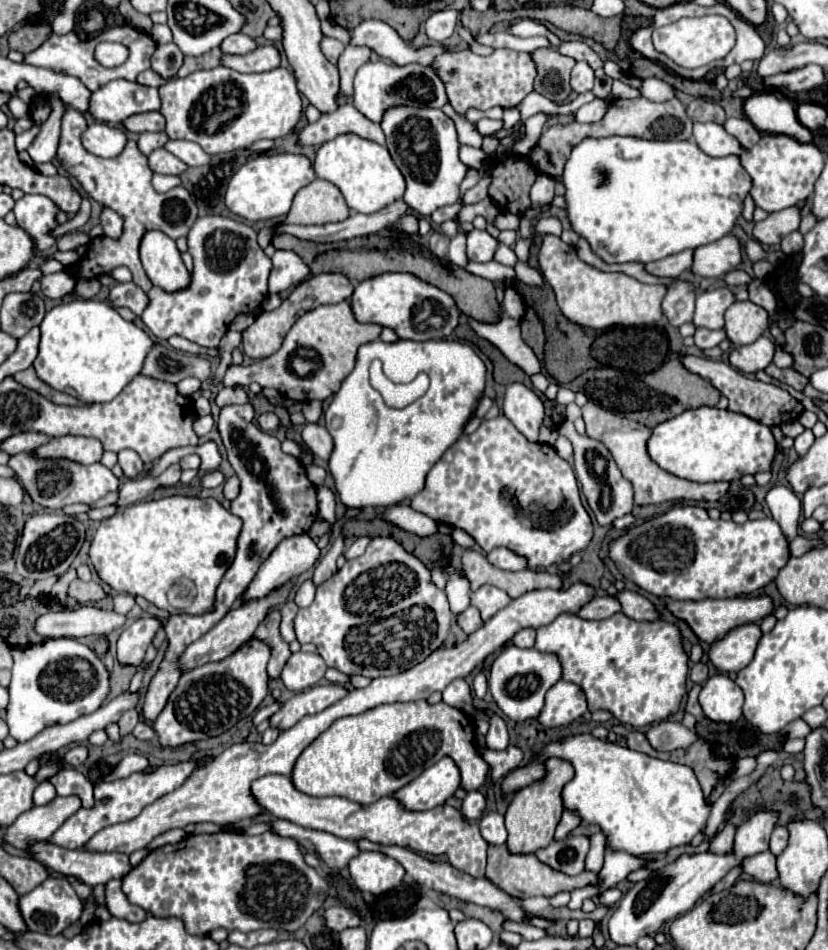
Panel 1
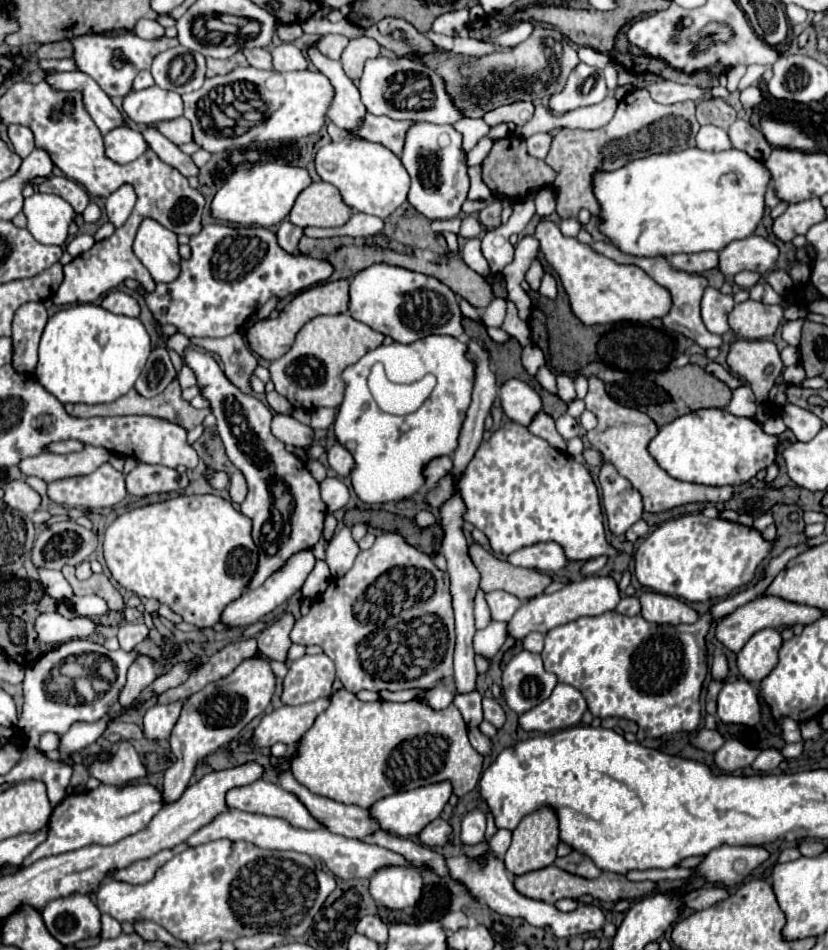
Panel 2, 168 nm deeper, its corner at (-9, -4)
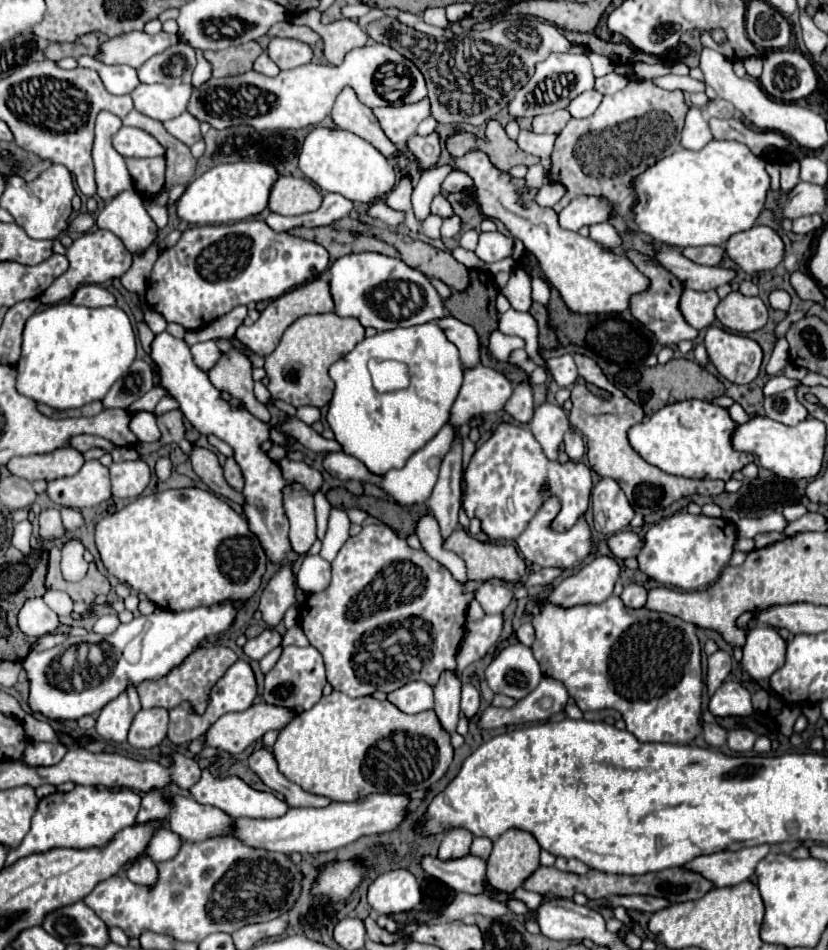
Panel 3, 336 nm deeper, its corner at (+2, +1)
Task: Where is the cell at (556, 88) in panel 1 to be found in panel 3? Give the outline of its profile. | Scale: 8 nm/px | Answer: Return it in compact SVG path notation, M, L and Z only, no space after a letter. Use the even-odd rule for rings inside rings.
M388 13L368 27L368 35L378 43L390 45L420 69L428 85L432 117L440 125L452 127L486 123L510 103L516 89L530 79L538 61L544 61L550 53L564 53L570 49L570 41L554 25L538 19L498 21L484 31L470 29L452 35L452 39L434 39L406 25L398 25L394 15Z

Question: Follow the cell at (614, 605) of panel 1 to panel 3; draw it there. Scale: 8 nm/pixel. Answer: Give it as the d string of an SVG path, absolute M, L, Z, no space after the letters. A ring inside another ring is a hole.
M632 583L632 585L628 585L628 587L624 587L624 591L622 591L622 601L624 601L624 605L626 607L644 607L646 605L646 597L648 597L648 591L642 587L642 585L636 585L636 583Z

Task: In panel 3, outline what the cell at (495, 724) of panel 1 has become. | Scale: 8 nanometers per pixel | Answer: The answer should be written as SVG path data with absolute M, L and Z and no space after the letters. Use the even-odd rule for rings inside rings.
M464 683L462 685L462 701L460 701L460 709L466 717L474 717L480 709L480 693L472 683Z

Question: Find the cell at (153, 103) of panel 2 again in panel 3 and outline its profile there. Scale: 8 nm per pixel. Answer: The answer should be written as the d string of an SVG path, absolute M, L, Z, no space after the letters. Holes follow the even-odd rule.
M140 83L132 91L134 107L140 113L154 117L158 121L168 121L182 115L186 111L190 95L192 95L192 85L186 85L186 83L180 83L180 85Z

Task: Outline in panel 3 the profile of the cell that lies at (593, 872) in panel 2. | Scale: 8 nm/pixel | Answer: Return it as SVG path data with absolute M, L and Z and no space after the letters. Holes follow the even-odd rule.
M558 857L558 859L556 859L556 867L558 867L560 871L570 871L570 873L578 873L578 875L588 873L588 867L586 867L582 861L578 861L578 859Z

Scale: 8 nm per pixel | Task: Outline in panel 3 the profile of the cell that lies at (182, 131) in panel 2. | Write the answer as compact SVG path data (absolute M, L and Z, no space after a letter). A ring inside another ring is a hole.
M182 113L180 117L166 121L164 127L166 127L166 131L170 135L174 135L176 139L180 139L186 145L194 145L196 141L202 139L200 121L194 115L190 115L190 113Z

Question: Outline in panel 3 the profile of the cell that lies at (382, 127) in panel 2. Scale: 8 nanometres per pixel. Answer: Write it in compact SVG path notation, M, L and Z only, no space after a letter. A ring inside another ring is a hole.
M422 99L412 105L376 107L374 115L380 121L384 133L390 137L390 141L402 147L416 133L418 123L430 115L430 101Z

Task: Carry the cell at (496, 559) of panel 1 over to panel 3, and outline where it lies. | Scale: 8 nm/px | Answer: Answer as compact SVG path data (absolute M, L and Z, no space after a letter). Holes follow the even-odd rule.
M548 497L542 507L538 509L538 513L532 517L532 521L528 523L528 527L522 531L522 535L516 539L518 549L522 551L524 559L530 563L536 563L540 567L558 567L558 569L578 569L586 555L592 553L594 547L594 537L592 537L592 529L588 525L588 521L584 519L584 515L576 521L576 525L572 525L568 531L552 531L550 525L556 519L556 515L560 513L560 499L558 497Z

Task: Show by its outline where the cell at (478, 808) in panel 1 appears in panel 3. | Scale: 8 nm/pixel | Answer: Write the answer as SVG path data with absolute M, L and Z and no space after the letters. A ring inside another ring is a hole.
M452 829L444 835L440 849L438 849L438 859L440 861L448 861L448 859L458 859L468 855L470 843L472 843L472 835L466 833L466 829Z

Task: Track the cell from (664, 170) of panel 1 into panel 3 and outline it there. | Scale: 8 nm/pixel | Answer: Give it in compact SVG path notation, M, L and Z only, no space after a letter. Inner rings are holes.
M710 141L706 147L702 147L700 151L688 151L688 149L678 149L676 153L672 153L670 157L658 161L658 165L652 165L650 169L646 169L646 173L642 173L642 177L638 177L636 185L634 185L634 195L638 197L638 205L634 207L634 223L638 225L638 233L652 237L658 243L666 243L666 245L676 245L676 247L694 247L694 245L724 245L732 235L750 229L760 211L764 209L766 203L766 195L768 195L768 187L770 187L770 175L764 169L764 159L754 155L746 145L736 143L736 141Z

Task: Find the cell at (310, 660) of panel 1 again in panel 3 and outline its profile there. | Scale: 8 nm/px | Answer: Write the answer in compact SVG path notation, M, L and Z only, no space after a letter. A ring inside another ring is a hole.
M290 645L290 647L282 647L280 659L276 661L274 669L266 675L262 697L268 705L278 705L292 709L294 713L302 713L320 701L324 685L326 685L326 675L324 675L324 661L320 651L314 649L312 645L308 647Z

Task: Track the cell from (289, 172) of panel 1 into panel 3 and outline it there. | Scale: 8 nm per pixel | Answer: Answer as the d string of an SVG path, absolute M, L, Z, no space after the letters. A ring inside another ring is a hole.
M238 161L212 167L204 175L196 177L180 195L176 205L176 215L192 225L214 225L214 223L234 223L258 215L266 209L270 197L270 185L278 179L272 165Z

